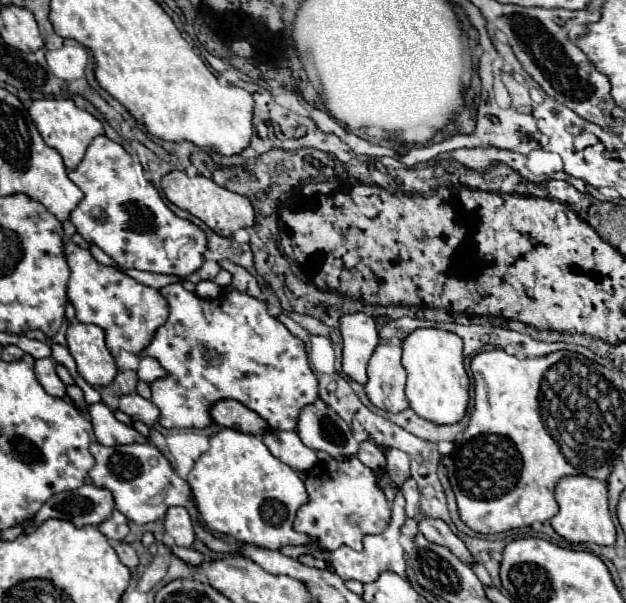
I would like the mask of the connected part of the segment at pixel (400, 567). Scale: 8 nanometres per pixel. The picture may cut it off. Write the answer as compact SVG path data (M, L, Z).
M398 490L396 492L396 498L394 498L394 502L392 502L392 522L390 522L390 526L386 528L386 532L384 534L378 534L378 536L366 536L364 538L364 550L362 552L356 552L356 550L352 550L352 548L348 548L348 546L340 546L338 550L318 550L318 548L314 548L314 546L282 546L280 548L280 552L284 554L284 556L290 556L290 558L298 558L298 556L302 556L302 554L310 554L310 556L314 556L314 558L322 558L322 560L326 560L326 562L330 562L332 566L334 566L334 570L336 570L336 574L342 578L342 580L358 580L358 582L362 582L362 584L368 584L368 582L374 582L378 576L380 576L380 572L384 572L384 570L390 570L390 572L396 572L398 576L406 576L406 560L404 560L404 550L402 550L402 546L400 546L400 542L398 542L398 538L400 538L400 526L404 524L404 520L406 520L406 512L404 512L404 504L406 504L406 500L404 500L404 496L402 496L402 492Z

